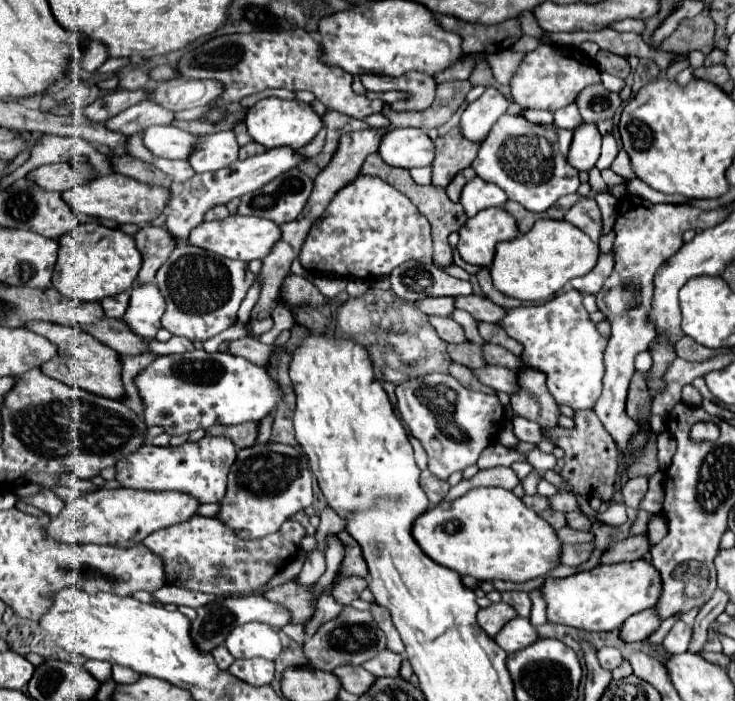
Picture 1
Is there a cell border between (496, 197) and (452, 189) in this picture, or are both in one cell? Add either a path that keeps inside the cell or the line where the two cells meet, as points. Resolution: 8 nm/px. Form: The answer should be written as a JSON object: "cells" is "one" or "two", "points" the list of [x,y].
{"cells":"two","points":[[460,202],[460,197],[463,188],[466,186],[466,183],[469,183],[471,180],[474,180],[477,176]]}

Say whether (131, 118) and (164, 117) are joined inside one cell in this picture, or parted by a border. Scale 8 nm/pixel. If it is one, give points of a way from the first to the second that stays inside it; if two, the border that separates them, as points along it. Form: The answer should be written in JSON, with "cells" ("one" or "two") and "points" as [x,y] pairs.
{"cells":"one","points":[[134,111]]}

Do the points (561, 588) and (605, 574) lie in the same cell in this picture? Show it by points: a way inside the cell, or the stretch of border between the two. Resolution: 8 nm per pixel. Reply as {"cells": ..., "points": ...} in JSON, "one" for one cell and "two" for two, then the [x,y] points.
{"cells":"one","points":[[587,594]]}

